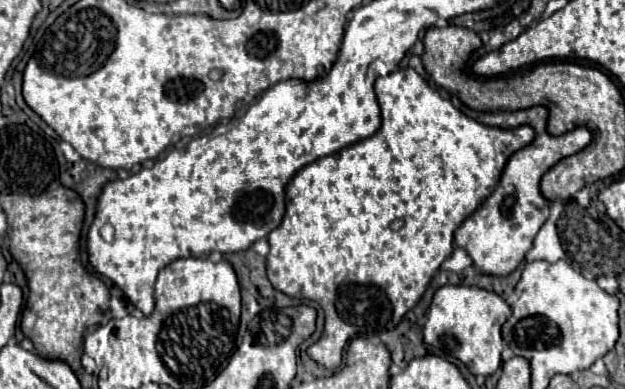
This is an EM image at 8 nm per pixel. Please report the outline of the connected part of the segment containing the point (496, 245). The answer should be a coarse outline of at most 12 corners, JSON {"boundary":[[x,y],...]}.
{"boundary":[[544,106],[462,112],[536,132],[454,232],[482,274],[508,276],[550,214],[540,178],[586,148],[588,128],[550,136]]}

